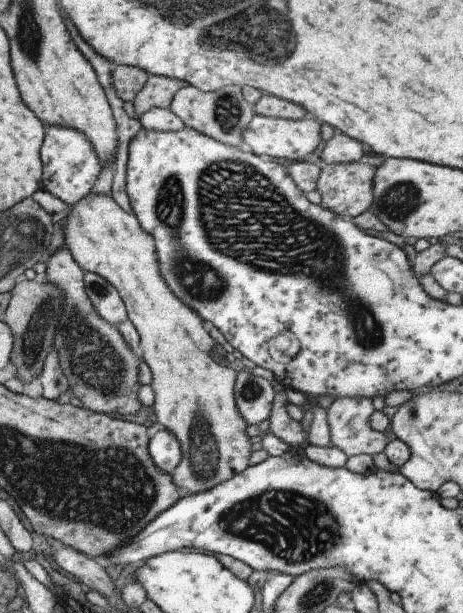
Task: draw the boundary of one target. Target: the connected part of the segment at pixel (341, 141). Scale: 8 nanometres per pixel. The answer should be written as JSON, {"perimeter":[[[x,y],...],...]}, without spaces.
{"perimeter":[[[338,132],[338,134],[333,134],[329,140],[324,142],[321,160],[325,165],[365,161],[363,146]]]}

